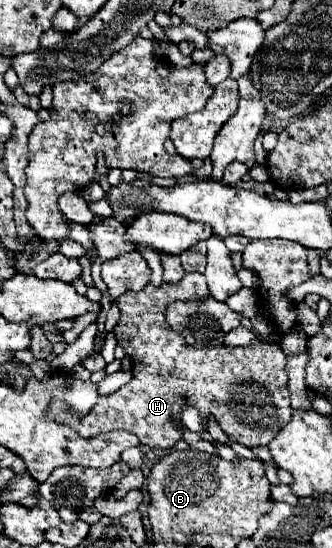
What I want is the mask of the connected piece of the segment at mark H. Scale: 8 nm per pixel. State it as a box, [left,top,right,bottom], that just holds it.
[51,274,291,450]

